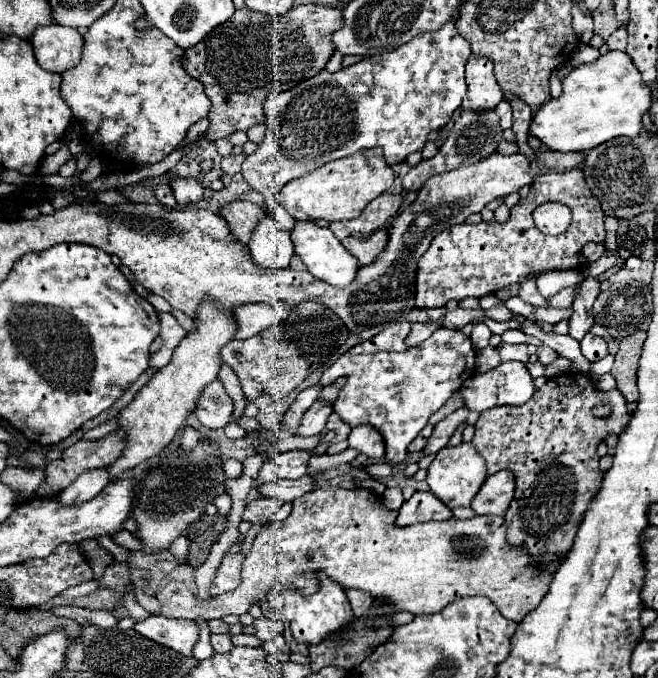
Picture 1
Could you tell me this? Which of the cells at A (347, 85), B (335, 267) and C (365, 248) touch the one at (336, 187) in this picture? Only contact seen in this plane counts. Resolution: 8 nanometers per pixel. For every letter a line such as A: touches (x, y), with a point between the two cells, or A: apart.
A: touches (321, 166)
B: touches (305, 220)
C: apart

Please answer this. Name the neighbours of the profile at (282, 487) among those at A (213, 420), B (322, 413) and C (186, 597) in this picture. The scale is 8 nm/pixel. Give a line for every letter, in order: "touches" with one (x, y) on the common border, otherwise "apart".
A: apart
B: apart
C: touches (304, 493)

